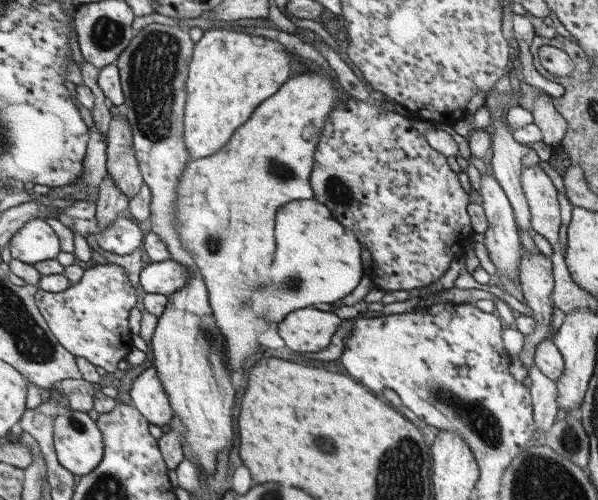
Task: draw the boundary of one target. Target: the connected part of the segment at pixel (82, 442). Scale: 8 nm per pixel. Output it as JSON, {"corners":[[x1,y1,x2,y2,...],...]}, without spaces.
{"corners":[[68,408,59,414,53,439,59,463,74,475,89,475,103,459,103,434,84,412]]}

